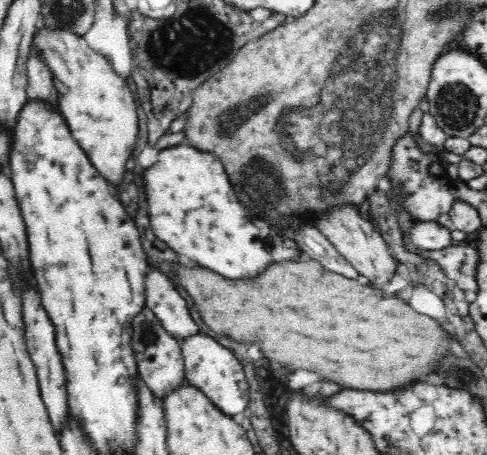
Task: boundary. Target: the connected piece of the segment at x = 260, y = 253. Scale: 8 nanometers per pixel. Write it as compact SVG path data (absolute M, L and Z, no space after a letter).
M183 143L162 149L158 162L141 171L153 232L172 250L188 256L200 266L226 278L250 278L272 262L306 258L290 235L246 212L234 196L226 169L215 154Z

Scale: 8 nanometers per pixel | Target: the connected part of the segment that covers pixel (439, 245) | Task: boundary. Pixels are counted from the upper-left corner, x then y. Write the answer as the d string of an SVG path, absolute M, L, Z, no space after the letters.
M416 221L409 230L409 241L420 250L442 250L452 244L450 229L436 221Z

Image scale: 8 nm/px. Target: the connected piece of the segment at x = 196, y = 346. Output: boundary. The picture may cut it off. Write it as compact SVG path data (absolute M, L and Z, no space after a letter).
M199 332L194 336L188 336L181 342L184 361L184 378L200 392L203 392L226 416L240 418L249 404L250 387L245 377L245 372L236 356L212 340L210 336L204 336Z

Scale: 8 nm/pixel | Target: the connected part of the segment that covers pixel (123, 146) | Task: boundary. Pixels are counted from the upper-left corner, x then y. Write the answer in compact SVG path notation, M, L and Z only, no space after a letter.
M37 29L31 46L41 54L41 58L52 71L52 81L58 95L56 106L69 126L72 137L84 150L94 168L110 182L115 190L126 172L130 172L131 152L136 146L139 133L138 114L132 92L123 82L123 78L114 72L107 58L90 49L83 36L60 29Z

